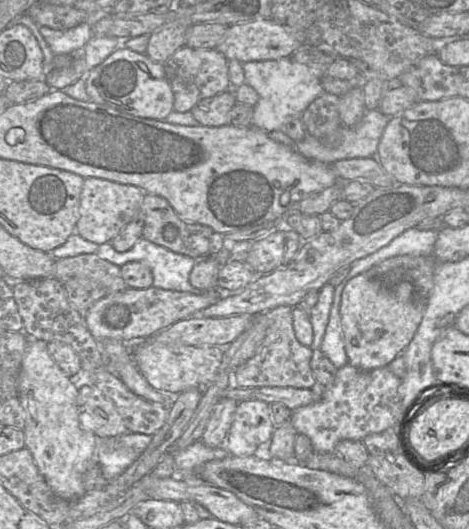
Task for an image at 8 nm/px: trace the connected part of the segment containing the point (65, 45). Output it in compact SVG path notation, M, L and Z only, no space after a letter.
M87 22L66 30L41 26L39 32L54 55L82 52L86 43L93 37L93 28Z

